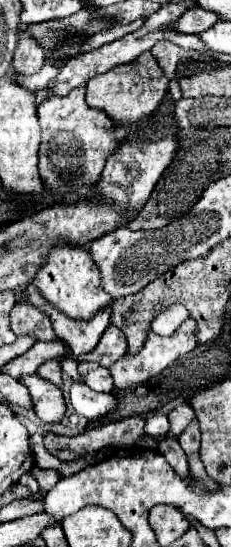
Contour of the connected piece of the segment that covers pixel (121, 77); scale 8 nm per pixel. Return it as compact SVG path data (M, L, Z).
M146 52L146 54L140 54L136 58L136 62L128 64L128 66L116 66L114 70L110 70L106 74L94 76L86 84L86 102L92 108L106 112L118 124L132 126L142 120L150 120L152 112L162 104L168 90L170 90L170 78L158 66L152 52Z

